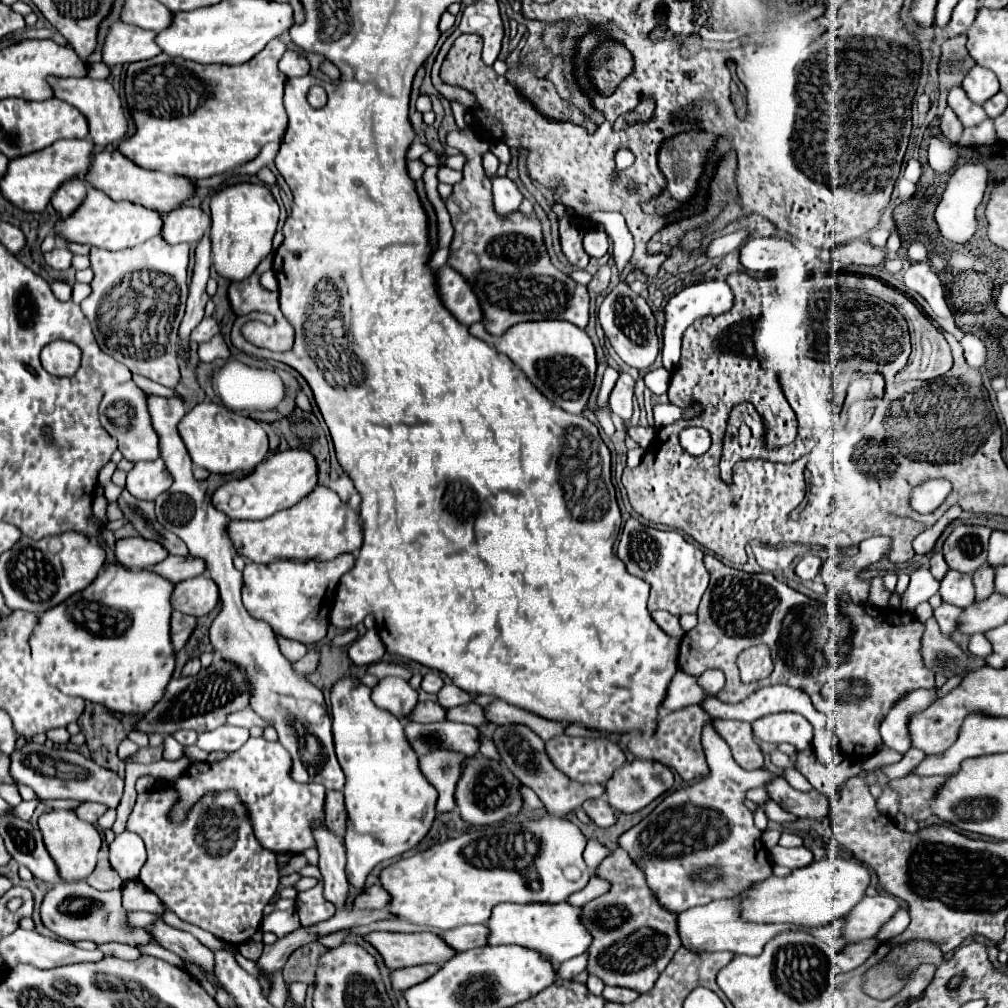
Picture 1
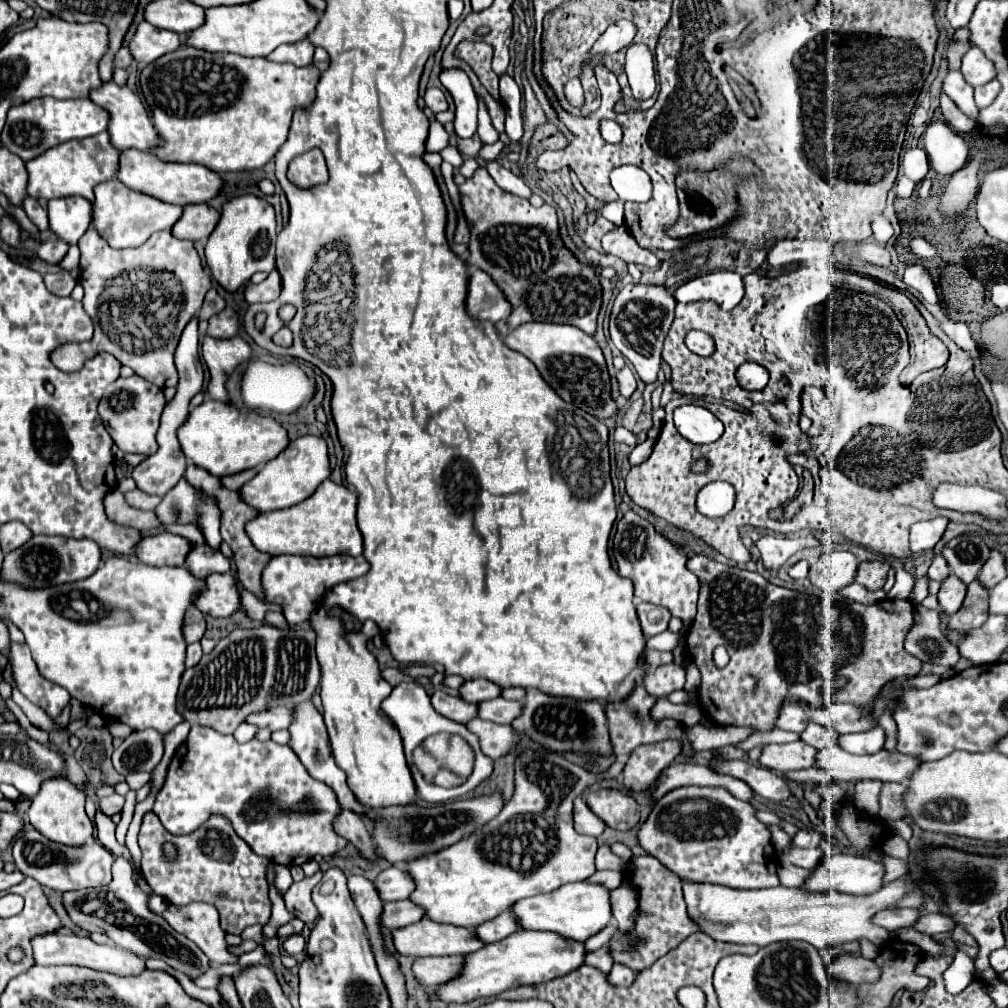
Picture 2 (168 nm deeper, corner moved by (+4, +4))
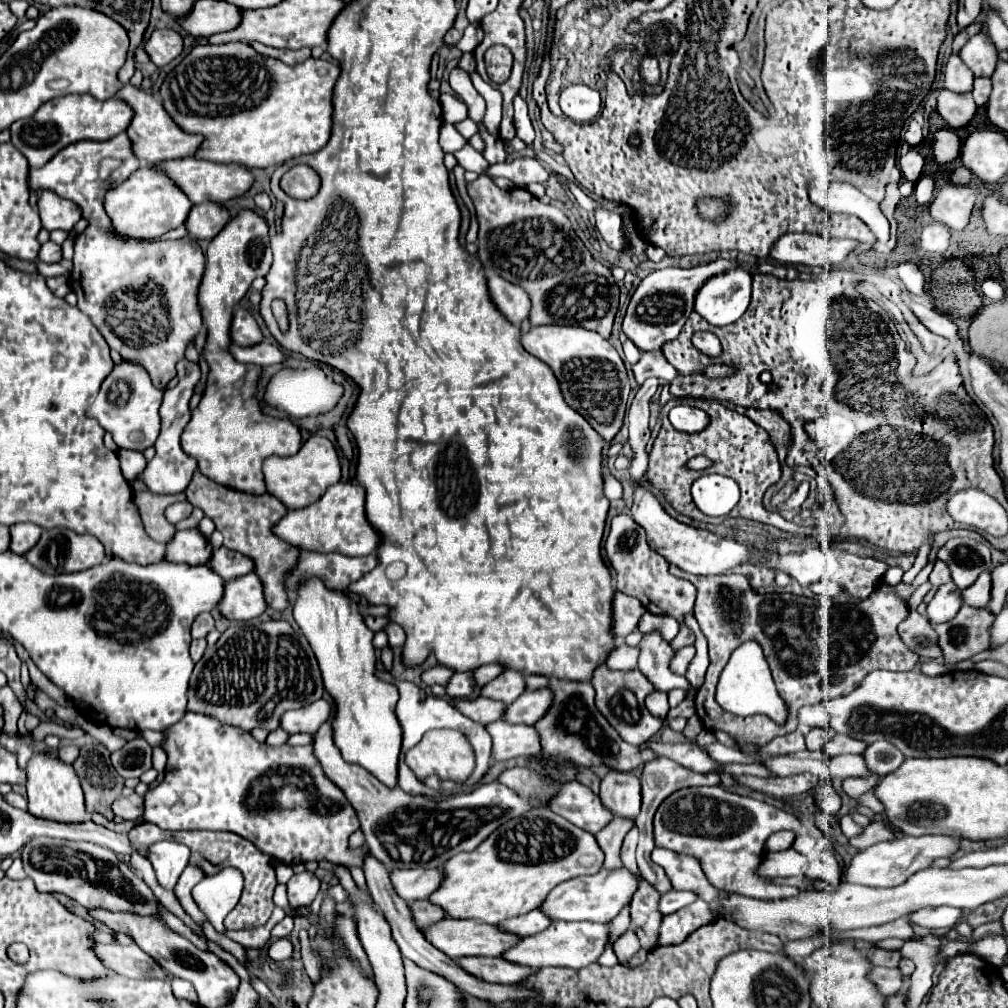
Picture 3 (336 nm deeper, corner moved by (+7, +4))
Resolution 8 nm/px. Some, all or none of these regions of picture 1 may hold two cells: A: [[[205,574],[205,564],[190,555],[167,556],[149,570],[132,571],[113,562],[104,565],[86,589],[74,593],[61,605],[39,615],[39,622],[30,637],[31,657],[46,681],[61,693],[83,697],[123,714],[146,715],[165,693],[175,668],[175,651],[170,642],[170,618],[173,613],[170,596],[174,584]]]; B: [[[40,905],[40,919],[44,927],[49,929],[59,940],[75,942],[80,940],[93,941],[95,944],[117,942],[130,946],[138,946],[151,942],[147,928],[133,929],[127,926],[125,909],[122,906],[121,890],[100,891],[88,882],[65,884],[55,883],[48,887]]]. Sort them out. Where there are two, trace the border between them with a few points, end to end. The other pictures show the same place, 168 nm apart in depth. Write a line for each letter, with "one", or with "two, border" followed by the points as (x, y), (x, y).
A: two, border (149, 570), (161, 576), (173, 584)
B: one

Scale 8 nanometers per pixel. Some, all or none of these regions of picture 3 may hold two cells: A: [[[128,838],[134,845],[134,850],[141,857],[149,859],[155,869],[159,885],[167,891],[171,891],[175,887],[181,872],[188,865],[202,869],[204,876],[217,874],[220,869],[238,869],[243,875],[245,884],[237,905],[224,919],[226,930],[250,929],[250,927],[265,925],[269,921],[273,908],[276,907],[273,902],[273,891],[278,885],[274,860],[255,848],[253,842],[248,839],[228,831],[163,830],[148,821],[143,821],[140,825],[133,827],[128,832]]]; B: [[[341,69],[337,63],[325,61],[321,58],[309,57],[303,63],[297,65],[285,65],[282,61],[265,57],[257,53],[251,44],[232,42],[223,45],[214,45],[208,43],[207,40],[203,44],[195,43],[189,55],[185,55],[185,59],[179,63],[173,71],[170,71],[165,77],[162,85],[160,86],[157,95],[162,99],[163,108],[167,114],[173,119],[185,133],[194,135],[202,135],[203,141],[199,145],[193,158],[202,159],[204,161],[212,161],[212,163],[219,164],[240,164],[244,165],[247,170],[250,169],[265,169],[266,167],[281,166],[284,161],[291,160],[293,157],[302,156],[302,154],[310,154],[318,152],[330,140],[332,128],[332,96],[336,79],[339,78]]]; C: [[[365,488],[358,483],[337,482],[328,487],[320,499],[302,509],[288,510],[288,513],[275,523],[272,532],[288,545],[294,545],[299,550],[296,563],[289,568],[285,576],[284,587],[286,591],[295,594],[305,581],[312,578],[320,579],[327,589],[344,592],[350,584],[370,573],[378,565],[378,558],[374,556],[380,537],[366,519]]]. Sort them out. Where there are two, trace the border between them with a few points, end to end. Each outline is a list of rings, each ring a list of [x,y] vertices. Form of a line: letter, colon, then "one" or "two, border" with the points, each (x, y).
A: two, border (148, 857), (147, 849), (153, 843), (175, 840), (189, 849), (188, 864)
B: one
C: two, border (300, 550), (336, 551), (348, 556), (373, 554)

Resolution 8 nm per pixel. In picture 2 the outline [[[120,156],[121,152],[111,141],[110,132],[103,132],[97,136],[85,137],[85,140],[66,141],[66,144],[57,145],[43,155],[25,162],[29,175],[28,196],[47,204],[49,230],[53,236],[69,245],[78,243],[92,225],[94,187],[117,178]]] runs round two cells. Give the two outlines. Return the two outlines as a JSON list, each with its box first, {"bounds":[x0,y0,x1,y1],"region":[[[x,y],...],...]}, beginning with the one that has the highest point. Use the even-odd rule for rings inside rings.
[{"bounds":[25,132,121,204],"region":[[[110,132],[85,137],[85,140],[66,141],[43,155],[25,162],[28,171],[28,196],[47,203],[53,198],[83,197],[94,204],[94,187],[99,183],[117,178],[121,152],[114,147]]]},{"bounds":[47,197,93,245],"region":[[[83,197],[53,198],[47,203],[49,230],[53,236],[59,237],[75,245],[80,237],[92,225],[93,204]]]}]

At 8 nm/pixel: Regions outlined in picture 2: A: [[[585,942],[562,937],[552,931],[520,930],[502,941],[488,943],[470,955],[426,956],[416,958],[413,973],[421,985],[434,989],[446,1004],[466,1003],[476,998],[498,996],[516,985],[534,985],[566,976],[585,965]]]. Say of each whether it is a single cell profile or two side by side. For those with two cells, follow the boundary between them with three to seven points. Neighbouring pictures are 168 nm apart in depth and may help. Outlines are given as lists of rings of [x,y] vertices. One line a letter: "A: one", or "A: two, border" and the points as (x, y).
A: two, border (465, 956), (464, 966), (460, 974), (455, 979), (440, 985)

